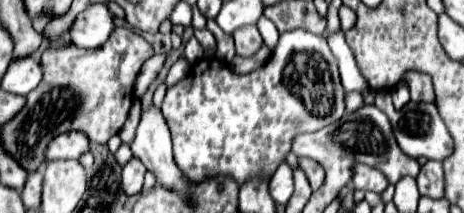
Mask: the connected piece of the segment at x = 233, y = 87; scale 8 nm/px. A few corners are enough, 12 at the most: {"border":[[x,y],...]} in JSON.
{"border":[[282,33],[238,75],[200,59],[166,91],[194,183],[270,179],[344,115],[324,37]]}

